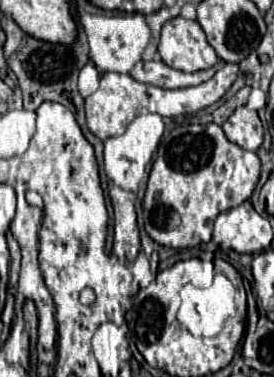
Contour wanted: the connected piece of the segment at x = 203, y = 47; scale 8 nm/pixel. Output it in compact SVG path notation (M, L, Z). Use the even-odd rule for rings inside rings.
M180 16L162 26L158 54L162 56L164 64L182 72L200 72L212 68L220 60L214 48L208 44L200 24Z

